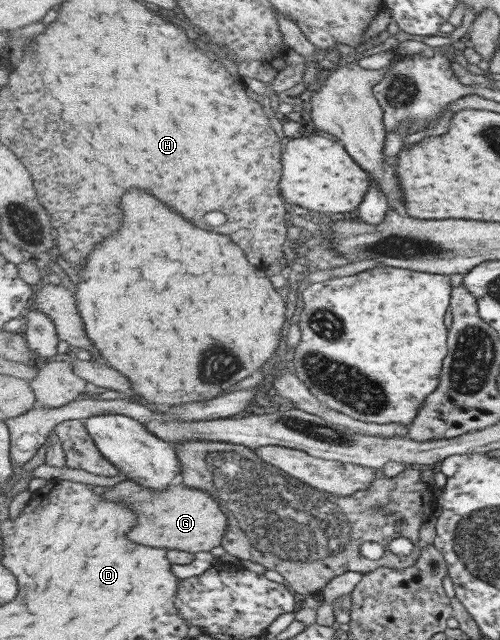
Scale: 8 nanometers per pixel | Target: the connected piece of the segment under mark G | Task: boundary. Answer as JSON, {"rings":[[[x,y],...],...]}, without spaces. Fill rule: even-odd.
{"rings":[[[125,480],[113,487],[109,492],[101,494],[107,503],[127,503],[139,515],[139,527],[135,527],[135,541],[147,547],[167,547],[181,549],[189,553],[201,554],[222,546],[229,522],[221,505],[207,491],[193,489],[183,484],[171,485],[167,491],[153,491],[135,481]]]}

